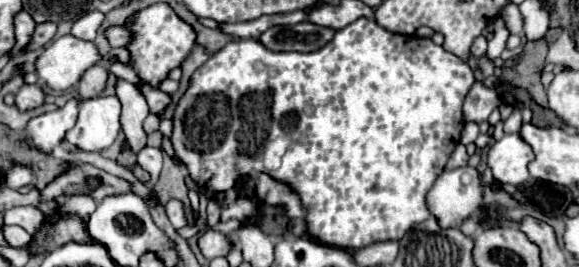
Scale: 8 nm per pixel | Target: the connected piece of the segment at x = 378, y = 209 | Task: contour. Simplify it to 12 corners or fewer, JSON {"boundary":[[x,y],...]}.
{"boundary":[[371,18],[227,42],[173,112],[199,188],[275,180],[309,238],[401,240],[469,64]]}

